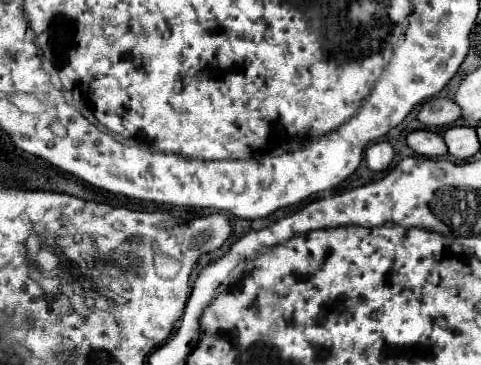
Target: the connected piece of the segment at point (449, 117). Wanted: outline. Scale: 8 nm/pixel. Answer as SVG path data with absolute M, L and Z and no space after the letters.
M442 97L426 101L416 115L416 119L424 127L446 127L454 123L458 117L460 117L460 109L450 99L442 99Z

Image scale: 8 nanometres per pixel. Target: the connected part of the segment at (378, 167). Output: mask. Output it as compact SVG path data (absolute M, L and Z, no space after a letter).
M388 141L374 143L366 149L366 165L370 171L386 171L392 163L392 157L394 157L394 149Z

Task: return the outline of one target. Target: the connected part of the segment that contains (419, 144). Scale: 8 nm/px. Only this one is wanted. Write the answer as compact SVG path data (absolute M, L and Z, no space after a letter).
M426 129L412 131L406 137L406 143L408 143L410 149L414 149L418 155L424 155L424 157L442 157L442 155L448 153L442 137L438 133L426 131Z

